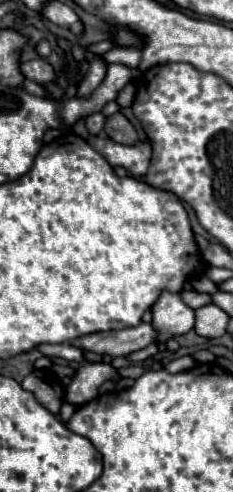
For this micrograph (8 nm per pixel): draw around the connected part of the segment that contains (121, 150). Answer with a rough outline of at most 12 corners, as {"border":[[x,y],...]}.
{"border":[[108,137],[88,143],[132,177],[146,175],[150,143],[120,145]]}

